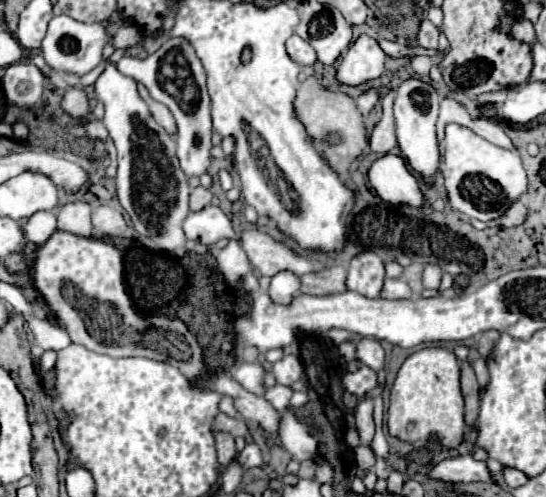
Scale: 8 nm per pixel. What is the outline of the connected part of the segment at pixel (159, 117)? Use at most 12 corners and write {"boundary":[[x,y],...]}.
{"boundary":[[149,102],[151,114],[169,134],[175,132],[173,116],[165,104]]}

